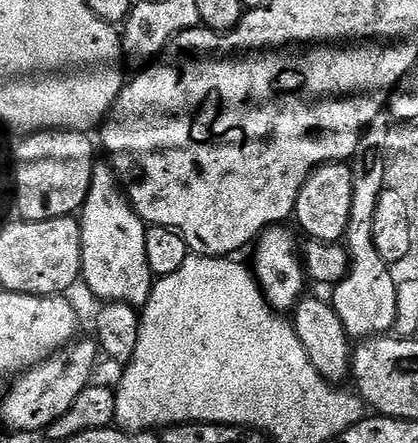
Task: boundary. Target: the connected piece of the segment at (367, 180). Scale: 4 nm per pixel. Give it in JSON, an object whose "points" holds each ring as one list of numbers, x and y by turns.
{"points":[[376,122,363,133,359,143,359,151,353,157,355,186,353,188,353,210,351,221,347,227,345,247,351,258,351,268,346,278,334,285,329,302,337,310,337,318,345,326,348,336,356,341,365,340,372,336,382,336,390,333,391,328,399,320,399,284,393,273,392,265,377,254,377,246,373,242,373,218,377,214,379,195,384,192,383,179,387,165,387,143,391,133,388,125]]}

